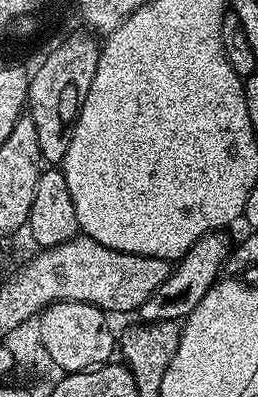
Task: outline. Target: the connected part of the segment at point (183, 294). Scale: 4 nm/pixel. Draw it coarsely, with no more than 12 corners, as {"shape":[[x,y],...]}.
{"shape":[[217,231],[142,303],[146,325],[180,323],[217,284],[233,242]]}

